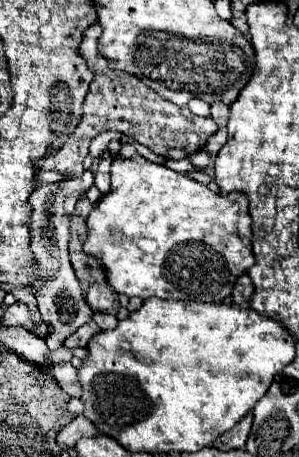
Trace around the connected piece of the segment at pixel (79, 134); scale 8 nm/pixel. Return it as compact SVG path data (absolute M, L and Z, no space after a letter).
M92 24L86 32L84 32L84 40L80 44L80 54L84 56L88 68L94 74L94 80L90 84L90 92L84 98L84 114L78 122L78 126L74 128L74 132L70 134L70 138L64 142L62 148L50 150L48 156L40 158L34 162L36 170L54 170L60 174L70 174L70 176L78 176L84 172L84 158L88 154L88 146L92 142L92 138L96 138L102 132L108 130L118 130L130 138L134 138L136 142L148 146L150 150L154 150L156 154L164 156L164 158L188 158L190 154L198 152L206 140L218 130L212 118L200 118L196 114L190 112L188 106L176 106L164 98L160 98L154 90L150 88L140 88L140 78L120 72L120 70L112 70L110 68L110 60L98 54L98 38L102 36L102 26Z

